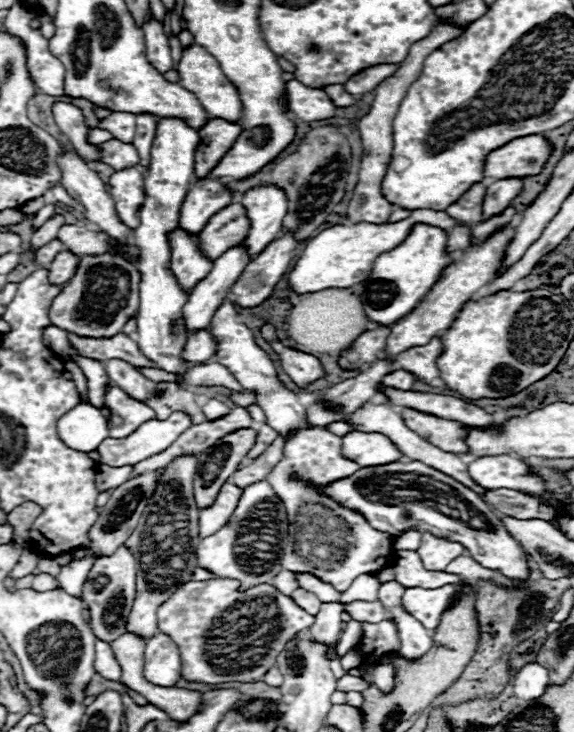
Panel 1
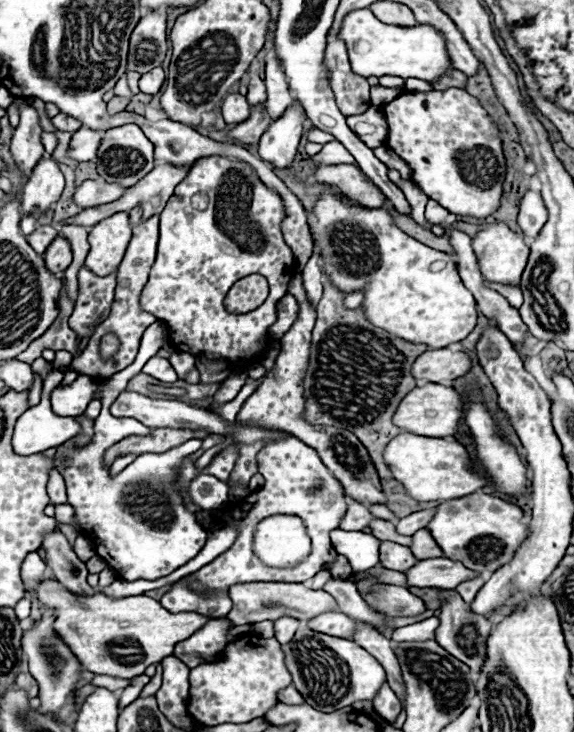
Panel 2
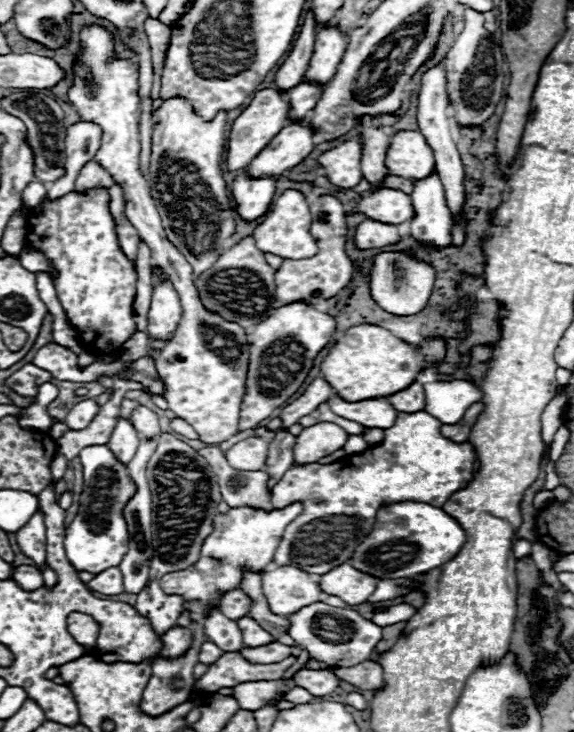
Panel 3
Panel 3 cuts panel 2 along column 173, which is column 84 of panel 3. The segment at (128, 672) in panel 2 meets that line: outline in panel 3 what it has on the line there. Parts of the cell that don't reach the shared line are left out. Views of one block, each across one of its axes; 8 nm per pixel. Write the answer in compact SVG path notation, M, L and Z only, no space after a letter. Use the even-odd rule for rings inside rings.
M72 612L68 616L68 632L84 648L86 654L94 654L96 640L100 634L100 624L92 616L82 612Z

